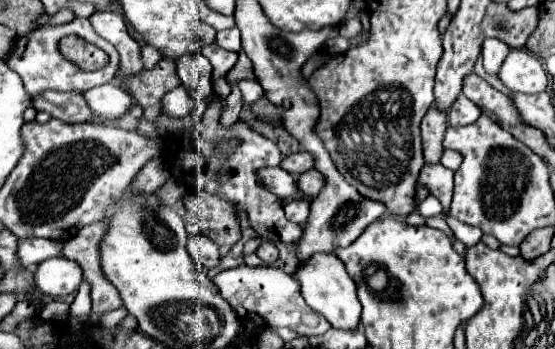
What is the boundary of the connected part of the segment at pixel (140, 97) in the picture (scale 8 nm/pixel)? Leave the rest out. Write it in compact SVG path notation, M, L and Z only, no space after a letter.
M162 59L154 69L140 71L140 75L132 75L128 79L128 93L136 99L136 103L144 109L144 119L138 125L138 131L156 137L154 119L162 113L162 97L180 85L180 77L176 75L176 63L172 59Z

